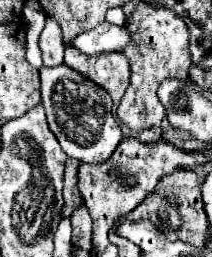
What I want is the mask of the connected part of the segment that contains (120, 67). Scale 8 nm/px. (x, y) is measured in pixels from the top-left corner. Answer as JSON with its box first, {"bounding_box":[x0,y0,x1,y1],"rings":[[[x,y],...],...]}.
{"bounding_box":[65,46,129,106],"rings":[[[73,46],[65,48],[65,64],[69,68],[75,68],[79,74],[85,78],[93,80],[95,84],[103,86],[111,98],[113,106],[119,106],[119,100],[123,92],[129,86],[129,62],[123,52],[107,52],[107,54],[97,54],[97,56],[87,56],[87,54],[77,54]]]}

